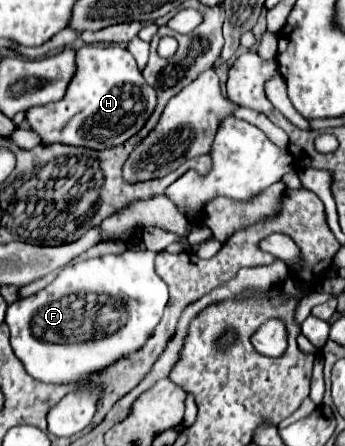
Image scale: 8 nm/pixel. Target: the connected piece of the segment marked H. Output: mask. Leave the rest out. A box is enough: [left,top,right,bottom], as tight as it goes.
[25,45,157,149]

